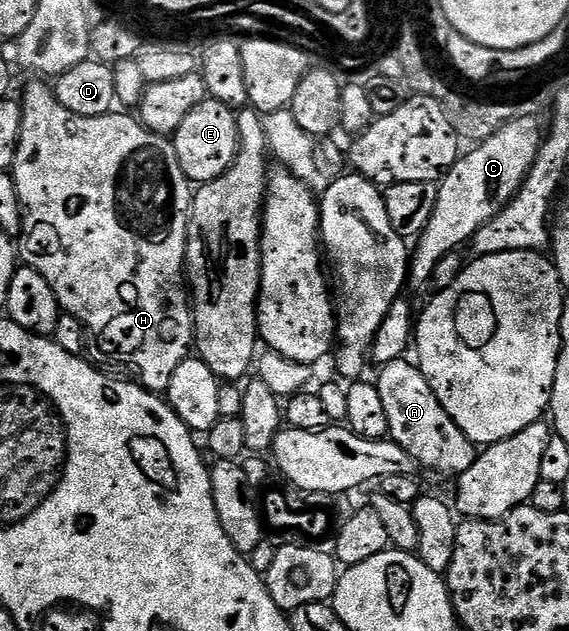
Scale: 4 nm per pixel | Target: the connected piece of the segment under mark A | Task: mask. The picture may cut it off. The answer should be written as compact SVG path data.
M407 358L394 360L378 369L377 387L385 406L385 418L389 418L389 439L414 458L420 469L428 468L431 472L457 478L473 466L477 446L461 431L457 422L449 418L445 406L437 402L437 394L433 394L422 372L409 361Z

